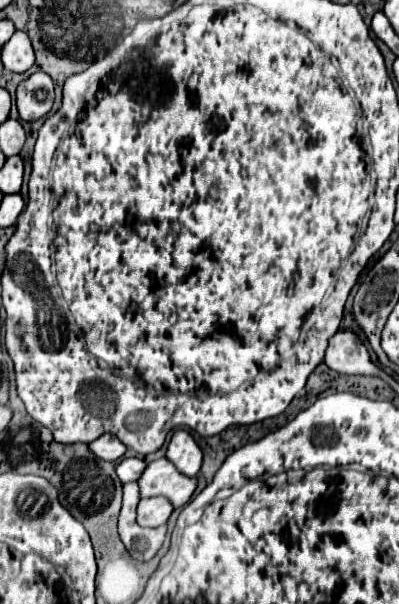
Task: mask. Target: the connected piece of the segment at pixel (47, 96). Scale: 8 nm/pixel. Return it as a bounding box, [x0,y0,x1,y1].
[16,72,54,120]

